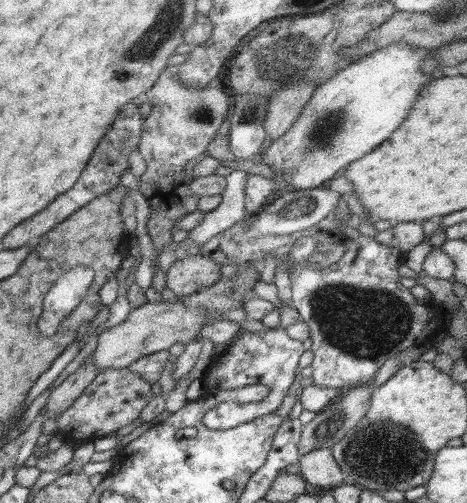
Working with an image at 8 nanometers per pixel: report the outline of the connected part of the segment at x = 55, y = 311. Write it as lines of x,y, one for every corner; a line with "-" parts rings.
76,266
61,274
45,292
42,313
37,319
37,332
49,337
57,332
61,320
80,304
93,279
93,270

